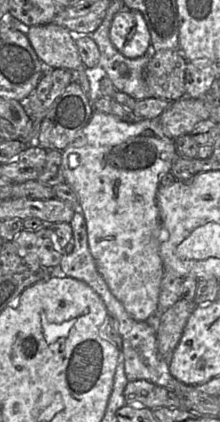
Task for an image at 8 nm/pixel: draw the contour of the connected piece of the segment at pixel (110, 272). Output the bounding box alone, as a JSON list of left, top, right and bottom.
[62,110,175,321]

